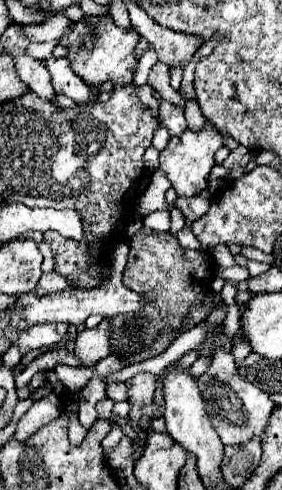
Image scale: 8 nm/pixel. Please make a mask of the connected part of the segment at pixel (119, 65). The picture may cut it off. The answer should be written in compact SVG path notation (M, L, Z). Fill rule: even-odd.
M88 16L86 20L76 22L60 44L68 48L68 60L74 74L78 74L88 86L102 86L106 82L112 82L112 86L128 86L138 64L134 56L138 40L138 32L118 28L110 16Z

